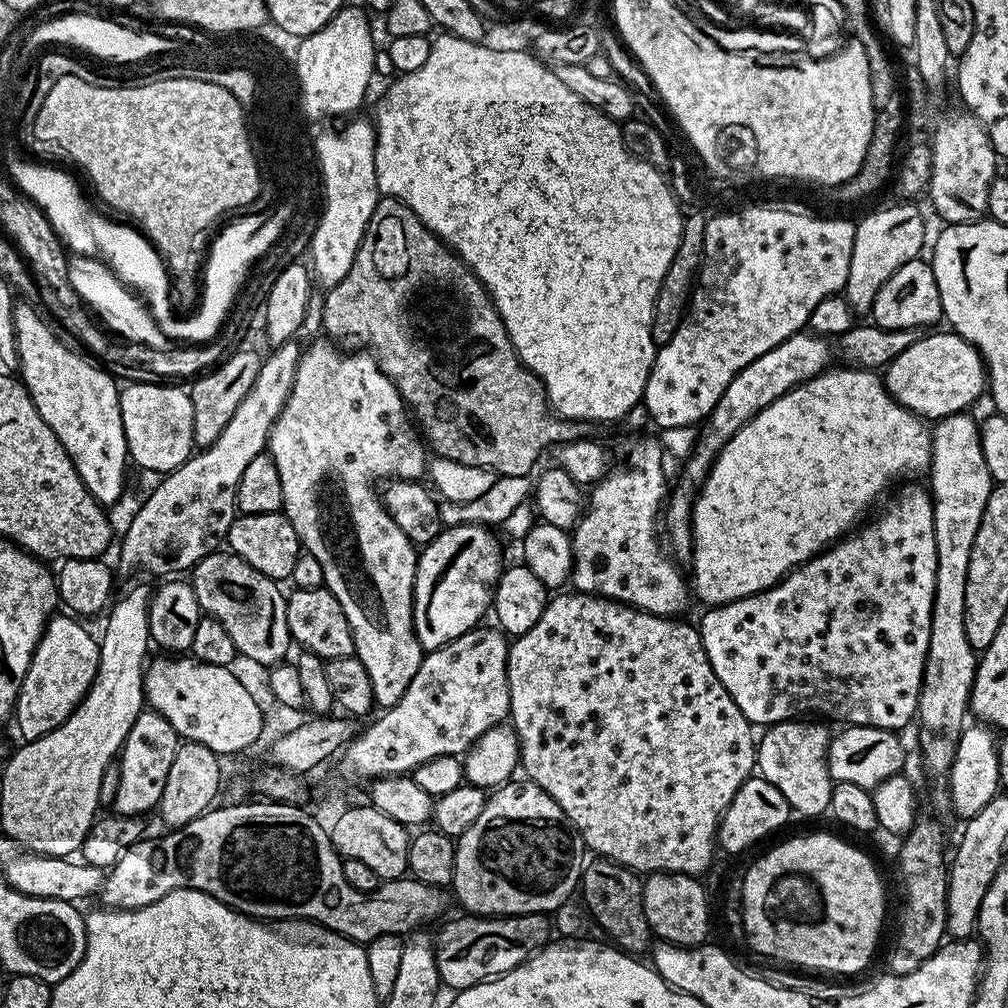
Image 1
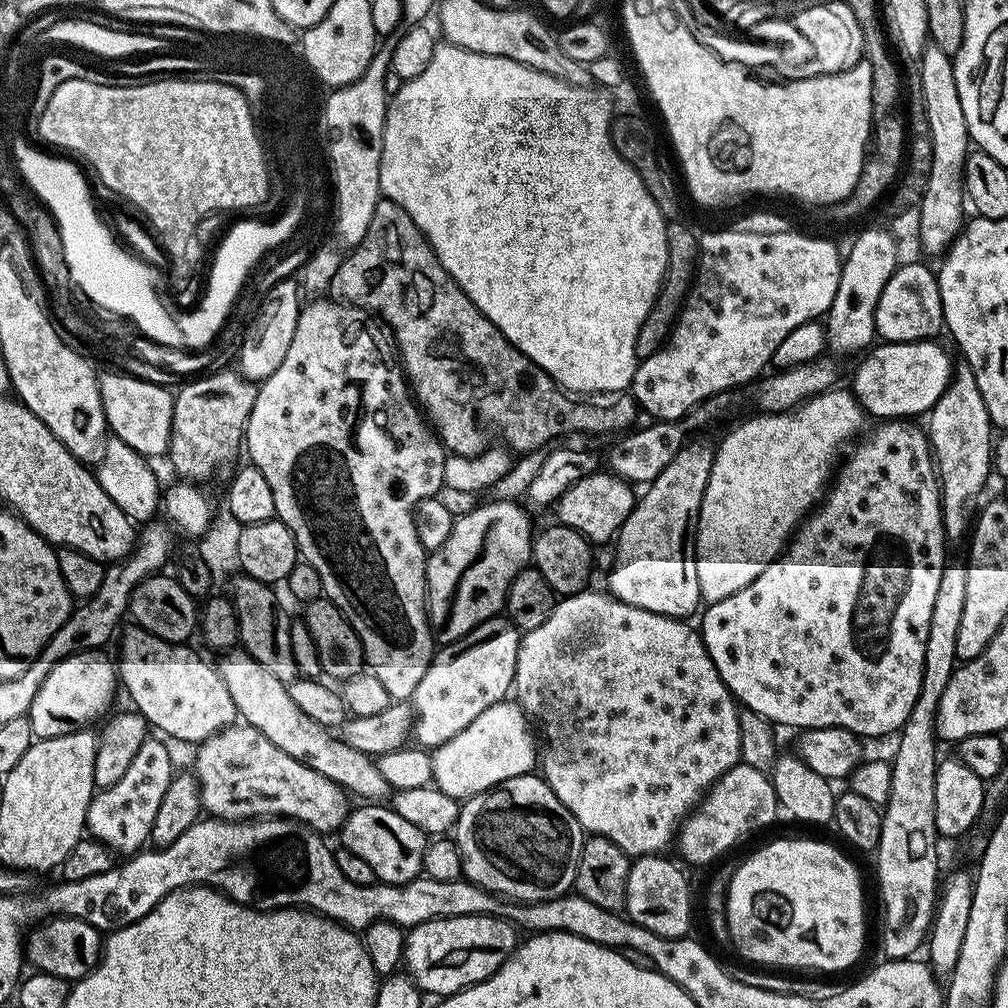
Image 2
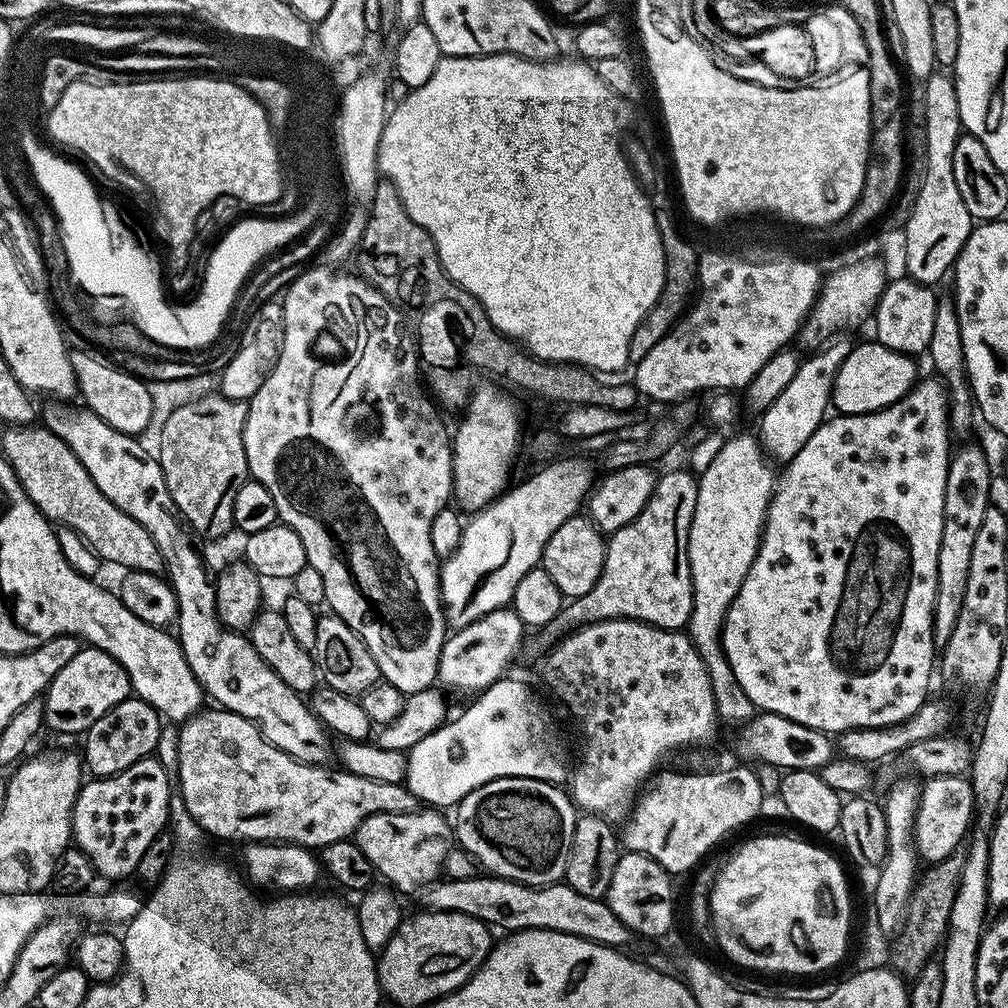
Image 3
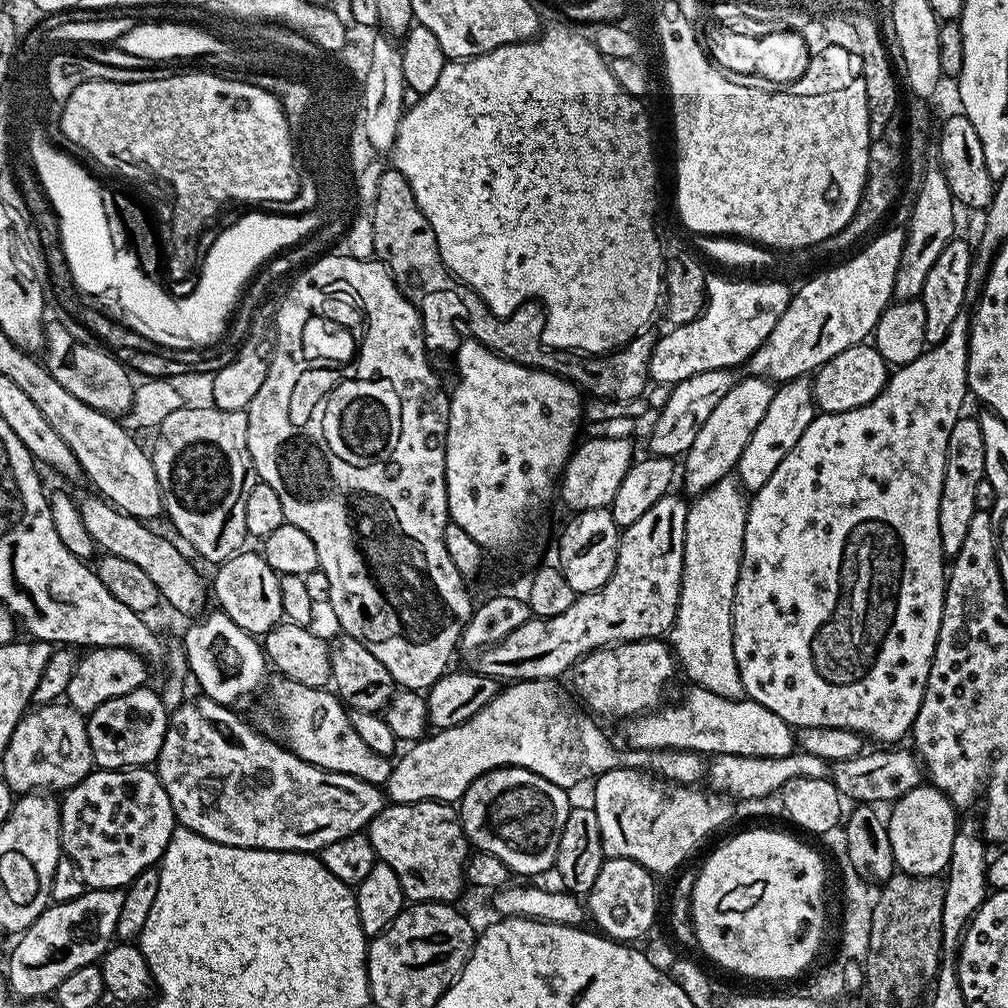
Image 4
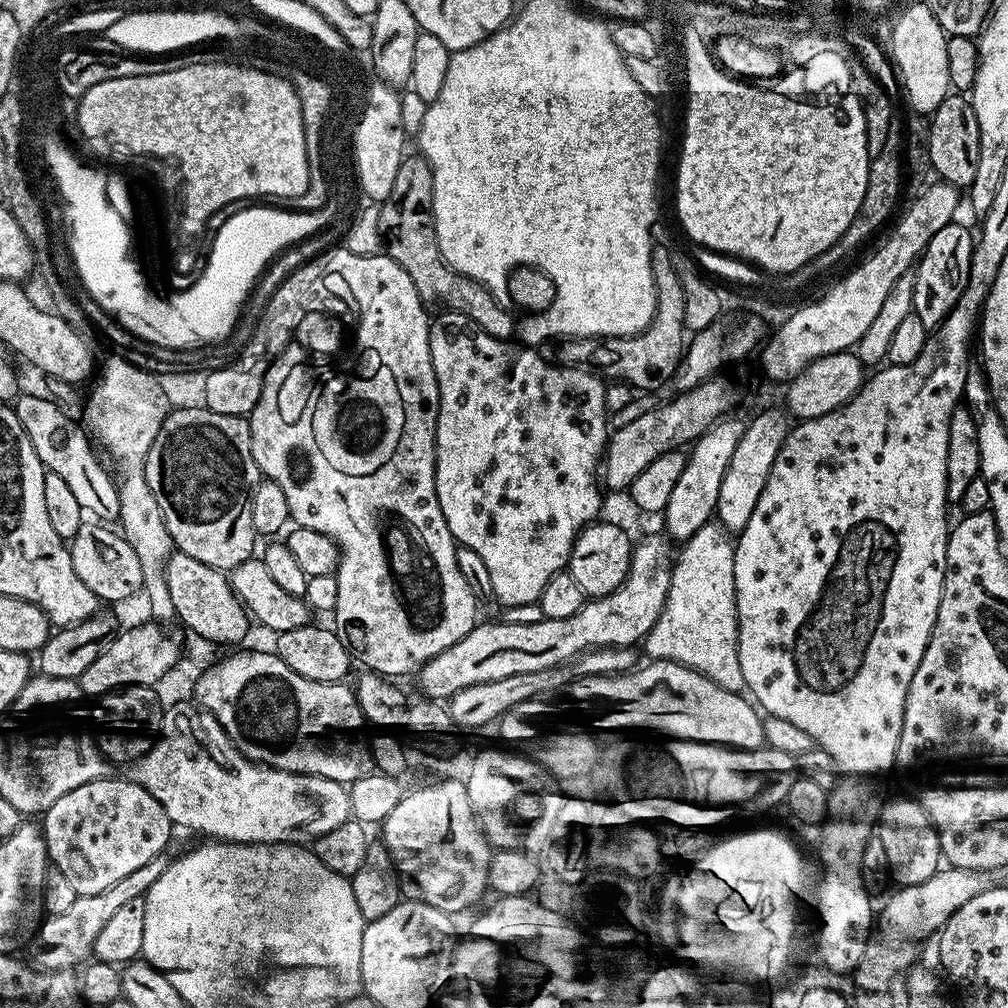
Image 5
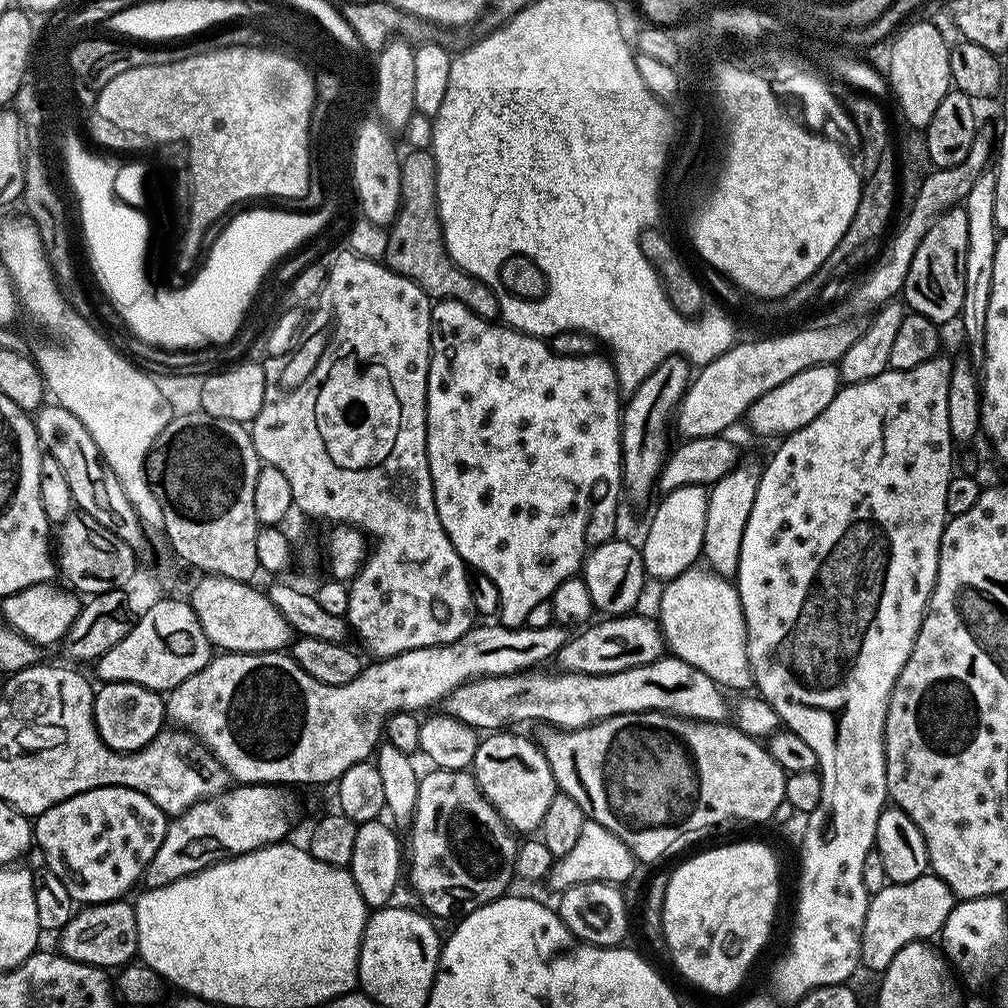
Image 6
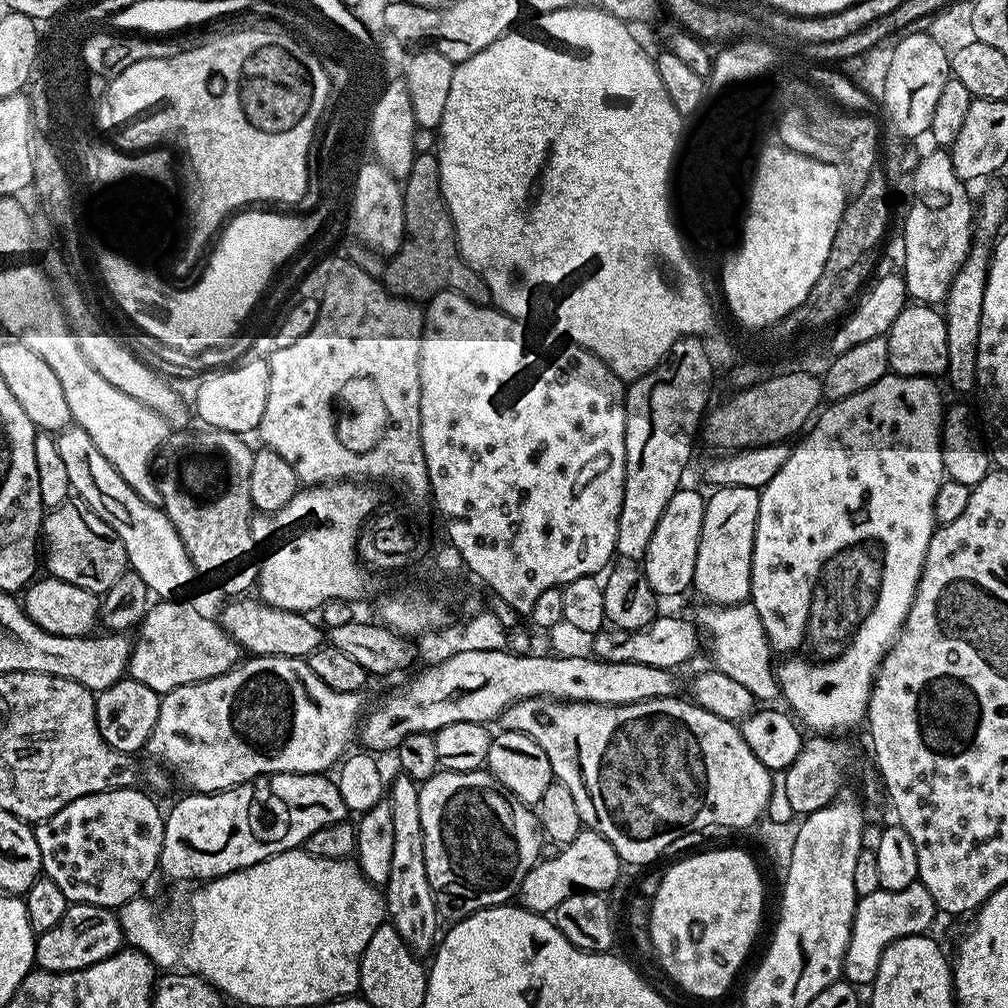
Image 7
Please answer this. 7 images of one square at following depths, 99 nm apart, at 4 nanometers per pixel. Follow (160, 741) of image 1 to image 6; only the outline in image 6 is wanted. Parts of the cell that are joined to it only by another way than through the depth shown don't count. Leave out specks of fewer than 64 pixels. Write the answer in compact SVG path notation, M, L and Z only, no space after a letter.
M91 788L90 790L86 790L82 794L78 794L74 798L66 798L61 802L61 804L55 804L54 806L50 806L50 810L46 810L42 813L41 816L35 817L34 820L34 844L38 849L40 847L40 852L44 855L43 863L46 865L48 869L51 870L54 874L58 874L58 878L62 878L62 886L66 886L66 890L70 890L70 894L72 895L73 901L77 905L87 906L89 904L109 904L111 900L119 900L121 898L127 897L129 894L128 891L131 890L132 887L135 886L136 883L141 883L144 872L148 869L148 863L150 862L150 858L154 858L154 854L158 854L158 846L162 846L162 838L166 834L166 830L168 829L168 825L170 823L169 817L155 804L154 802L150 802L150 798L146 794L138 794L138 790L130 790L129 788Z

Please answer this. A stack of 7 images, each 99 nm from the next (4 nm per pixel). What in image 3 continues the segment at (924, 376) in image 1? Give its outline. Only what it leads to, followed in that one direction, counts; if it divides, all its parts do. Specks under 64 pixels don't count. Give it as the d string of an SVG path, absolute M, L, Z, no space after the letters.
M879 342L872 344L857 343L851 350L848 357L842 362L838 370L838 378L834 378L834 390L832 391L831 407L837 413L845 416L857 416L867 412L877 412L894 402L898 402L909 390L918 383L916 376L916 363L913 357L905 356L903 352L895 352Z

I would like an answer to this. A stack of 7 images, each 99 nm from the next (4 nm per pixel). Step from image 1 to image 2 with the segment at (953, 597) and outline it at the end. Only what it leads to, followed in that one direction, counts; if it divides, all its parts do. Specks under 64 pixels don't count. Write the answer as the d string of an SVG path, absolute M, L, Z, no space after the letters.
M960 362L955 365L952 381L946 386L946 390L942 394L942 398L938 398L938 402L934 402L934 406L926 414L926 435L928 438L928 445L932 447L932 459L936 461L936 474L940 482L940 509L944 512L942 514L942 522L944 523L944 534L949 541L960 540L969 535L970 529L974 524L974 513L977 511L978 503L976 499L980 496L980 491L984 488L984 483L988 480L988 475L991 477L994 472L994 425L990 414L986 410L986 402L982 402L982 390L978 390L978 382L974 378L972 368L966 362Z

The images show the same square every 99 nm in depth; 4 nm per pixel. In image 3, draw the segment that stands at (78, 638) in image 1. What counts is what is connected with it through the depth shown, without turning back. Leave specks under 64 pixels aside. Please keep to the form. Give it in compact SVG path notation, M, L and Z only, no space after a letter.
M84 646L48 683L42 696L44 722L56 732L83 734L90 726L94 726L94 722L98 722L98 718L102 718L102 714L106 714L106 710L118 706L118 702L127 700L132 695L132 683L124 667L101 648Z

